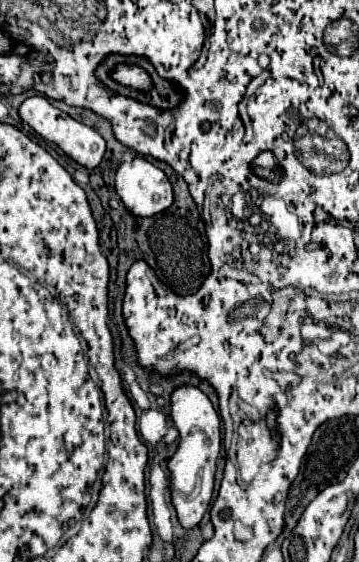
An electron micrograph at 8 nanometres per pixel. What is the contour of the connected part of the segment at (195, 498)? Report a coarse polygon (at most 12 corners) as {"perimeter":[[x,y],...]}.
{"perimeter":[[197,387],[171,395],[181,433],[171,505],[195,527],[213,497],[221,419]]}

